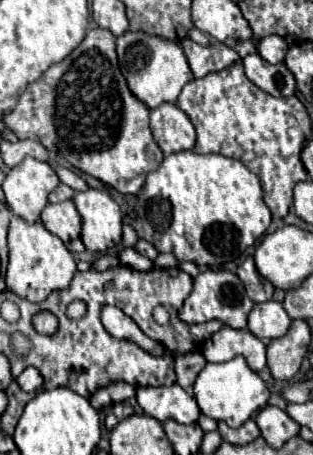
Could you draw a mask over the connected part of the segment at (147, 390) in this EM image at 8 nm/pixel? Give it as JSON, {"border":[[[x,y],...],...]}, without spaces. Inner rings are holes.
{"border":[[[137,387],[137,401],[143,411],[159,421],[175,419],[179,423],[195,423],[201,415],[197,401],[183,387]]]}

